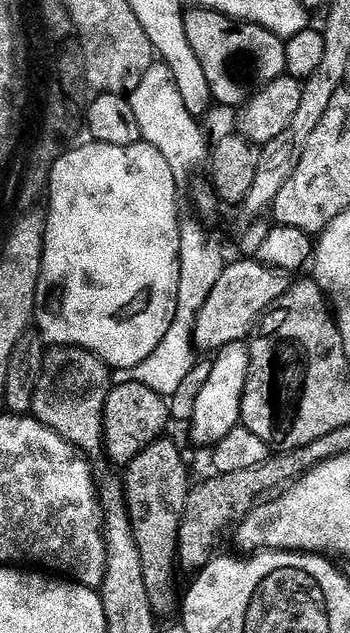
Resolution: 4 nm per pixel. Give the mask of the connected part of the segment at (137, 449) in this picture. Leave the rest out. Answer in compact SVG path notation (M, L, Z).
M122 383L108 390L104 407L103 452L119 467L127 467L150 443L165 436L164 428L170 425L169 402L158 391L143 383Z

